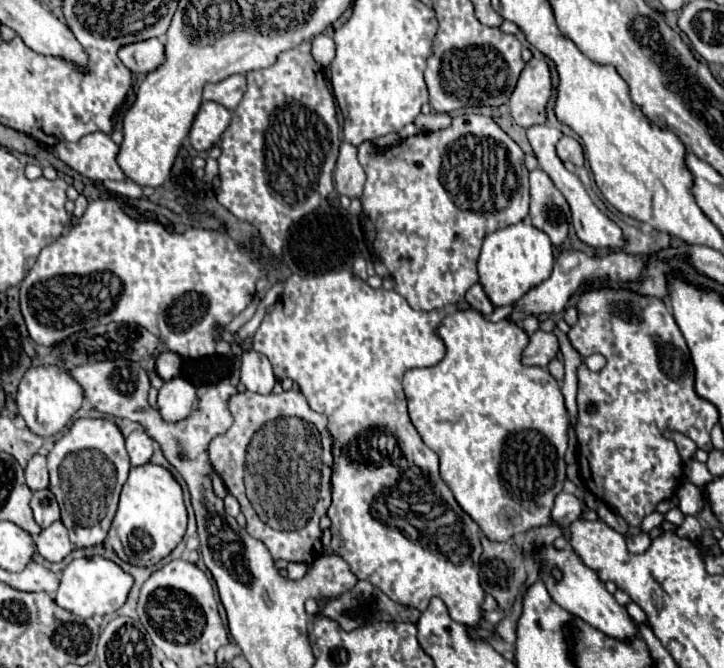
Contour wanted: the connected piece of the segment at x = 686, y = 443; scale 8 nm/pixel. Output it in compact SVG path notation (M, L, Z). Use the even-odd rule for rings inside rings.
M666 431L664 433L664 437L666 439L672 439L674 443L676 443L676 447L678 447L678 453L680 453L680 457L684 459L684 461L688 461L688 459L692 459L694 457L694 451L696 451L696 443L690 439L690 437L686 437L686 435L682 435L682 433L670 433L670 431Z

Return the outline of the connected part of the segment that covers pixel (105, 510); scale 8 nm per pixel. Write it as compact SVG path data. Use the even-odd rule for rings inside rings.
M76 419L74 425L54 443L48 453L50 491L60 503L62 523L70 531L70 541L76 547L92 547L104 543L110 523L118 507L120 489L132 465L144 465L152 457L152 439L138 429L126 437L112 419ZM128 451L128 453L126 453ZM130 455L130 459L128 459Z

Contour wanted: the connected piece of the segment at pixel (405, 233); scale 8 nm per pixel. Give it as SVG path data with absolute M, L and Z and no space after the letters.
M460 115L452 119L452 125L434 133L420 133L414 137L406 137L402 139L396 147L388 147L384 151L376 151L372 149L372 143L366 141L358 147L358 159L360 165L366 171L366 185L362 191L362 217L364 217L364 231L368 237L368 243L372 245L372 249L376 251L376 255L384 261L386 269L390 271L390 275L394 277L394 291L400 293L412 309L422 309L422 311L432 311L432 309L454 309L456 305L464 303L464 295L466 291L478 283L478 269L476 269L476 261L480 255L480 247L486 235L490 235L496 229L520 223L528 217L528 169L524 165L524 151L516 145L516 141L512 141L502 129L500 125L492 119L492 117L484 117L484 115Z

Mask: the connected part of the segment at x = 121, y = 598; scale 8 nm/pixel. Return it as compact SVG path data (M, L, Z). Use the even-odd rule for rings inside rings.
M94 555L94 557L72 559L66 565L66 569L62 571L60 587L56 591L54 601L60 607L64 607L80 617L94 617L94 615L102 617L106 613L118 611L126 603L132 585L134 585L134 577L106 557Z

